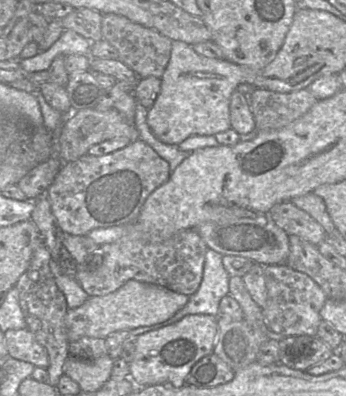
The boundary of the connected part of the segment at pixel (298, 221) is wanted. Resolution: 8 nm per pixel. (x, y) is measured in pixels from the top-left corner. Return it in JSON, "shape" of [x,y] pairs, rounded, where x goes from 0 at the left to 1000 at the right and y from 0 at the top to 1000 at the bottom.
{"shape":[[[838,508],[795,515],[775,538],[792,563],[832,593],[864,596],[913,621],[942,604],[936,576]]]}

